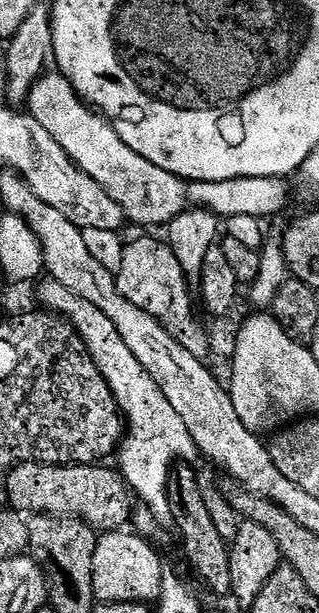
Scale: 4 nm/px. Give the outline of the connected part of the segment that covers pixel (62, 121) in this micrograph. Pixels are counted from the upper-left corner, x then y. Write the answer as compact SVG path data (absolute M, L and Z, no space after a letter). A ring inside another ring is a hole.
M59 71L46 72L34 83L27 102L27 112L51 134L51 139L55 139L55 143L59 143L59 147L63 147L63 151L67 151L70 159L83 172L91 175L91 179L95 179L95 183L99 183L99 187L103 187L103 191L107 191L107 195L111 195L111 199L115 199L115 203L119 203L126 218L130 222L134 221L137 225L165 227L181 213L187 213L191 209L208 209L218 219L224 219L231 215L251 215L268 219L272 213L280 211L281 204L289 197L288 184L290 182L279 177L240 177L226 181L185 181L181 177L176 177L171 171L163 171L159 167L155 167L155 163L151 163L147 159L143 159L143 155L131 151L131 147L127 147L127 143L123 143L123 139L119 139L119 135L112 125L96 109L85 104L85 100L75 91L75 87L71 87L71 83Z

